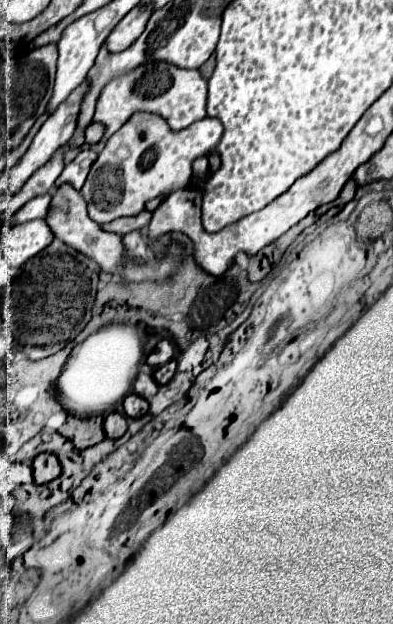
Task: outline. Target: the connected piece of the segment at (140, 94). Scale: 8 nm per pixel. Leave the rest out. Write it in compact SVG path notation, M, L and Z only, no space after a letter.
M151 62L125 74L123 78L111 80L103 88L95 110L95 122L107 126L103 140L107 140L113 132L117 132L127 122L127 118L137 110L161 112L161 116L167 118L173 130L181 130L189 126L193 120L201 120L205 116L205 102L207 102L207 80L199 74L199 70L177 68L167 62Z

